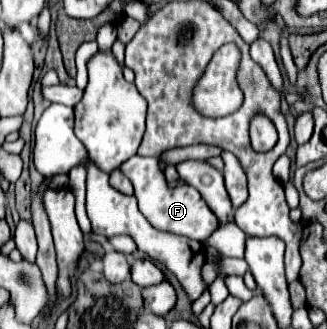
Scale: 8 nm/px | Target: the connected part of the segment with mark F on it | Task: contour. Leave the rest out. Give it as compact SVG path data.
M135 155L127 161L123 161L123 165L119 165L117 169L133 183L135 197L139 201L139 209L155 229L175 233L175 235L183 235L183 237L205 243L209 239L209 235L219 227L215 215L211 213L211 209L207 207L207 203L203 201L201 193L195 187L191 187L191 185L169 187L167 185L163 171L159 169L157 159Z

